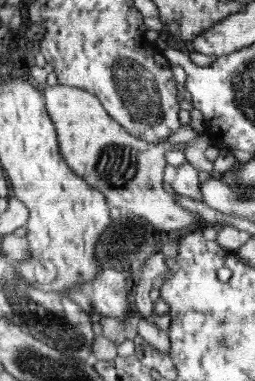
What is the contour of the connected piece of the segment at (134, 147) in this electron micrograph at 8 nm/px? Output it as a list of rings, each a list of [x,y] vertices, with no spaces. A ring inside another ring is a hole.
[[[57,84],[44,86],[46,108],[57,129],[58,145],[66,164],[95,189],[103,193],[109,205],[124,213],[147,219],[155,228],[176,235],[193,224],[208,224],[197,212],[177,204],[172,194],[163,190],[165,152],[178,150],[182,154],[187,143],[150,143],[127,132],[110,116],[102,101],[86,89]]]

